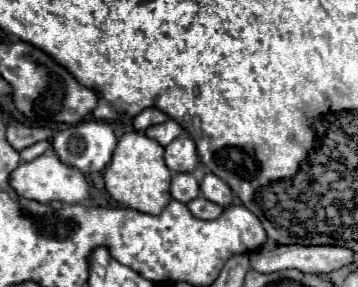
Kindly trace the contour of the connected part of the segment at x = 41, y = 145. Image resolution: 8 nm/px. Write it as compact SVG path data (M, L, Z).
M38 141L38 143L22 149L22 151L20 151L20 157L22 157L22 161L32 161L32 159L40 157L48 147L50 147L50 141Z

